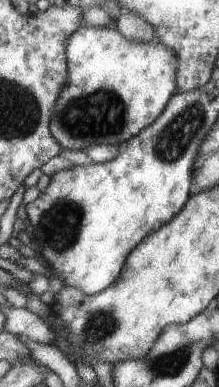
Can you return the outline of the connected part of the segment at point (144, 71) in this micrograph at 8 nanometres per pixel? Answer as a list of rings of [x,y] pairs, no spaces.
[[[87,26],[68,41],[68,84],[54,107],[53,135],[64,149],[86,151],[95,144],[122,145],[152,126],[178,93],[180,59],[159,41],[136,42],[119,29]]]

